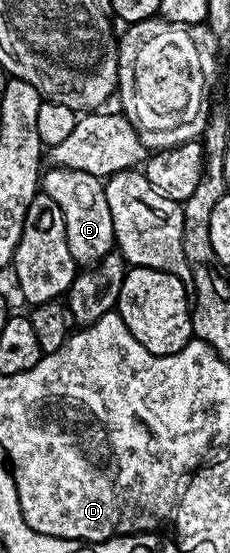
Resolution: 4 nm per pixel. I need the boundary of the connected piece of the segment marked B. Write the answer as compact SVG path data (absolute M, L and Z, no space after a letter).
M54 166L44 172L41 183L44 192L52 196L63 211L67 245L72 258L79 265L87 265L92 262L91 259L101 261L110 256L116 241L104 180L85 171Z

